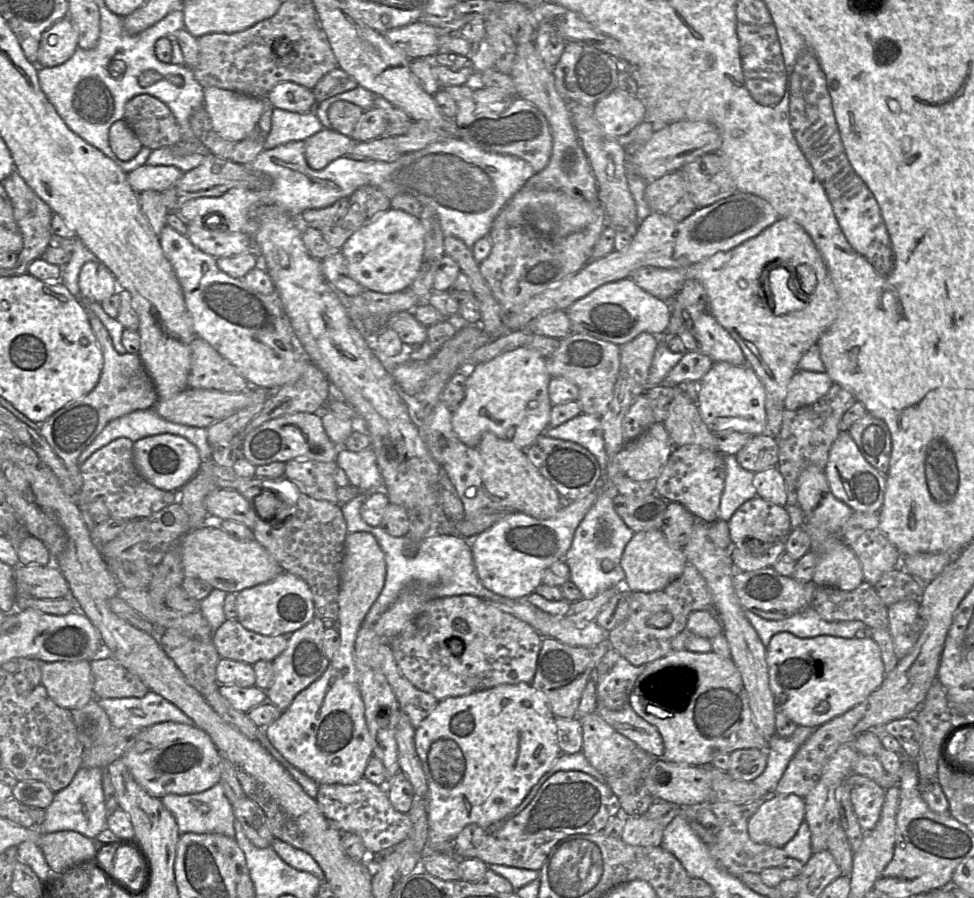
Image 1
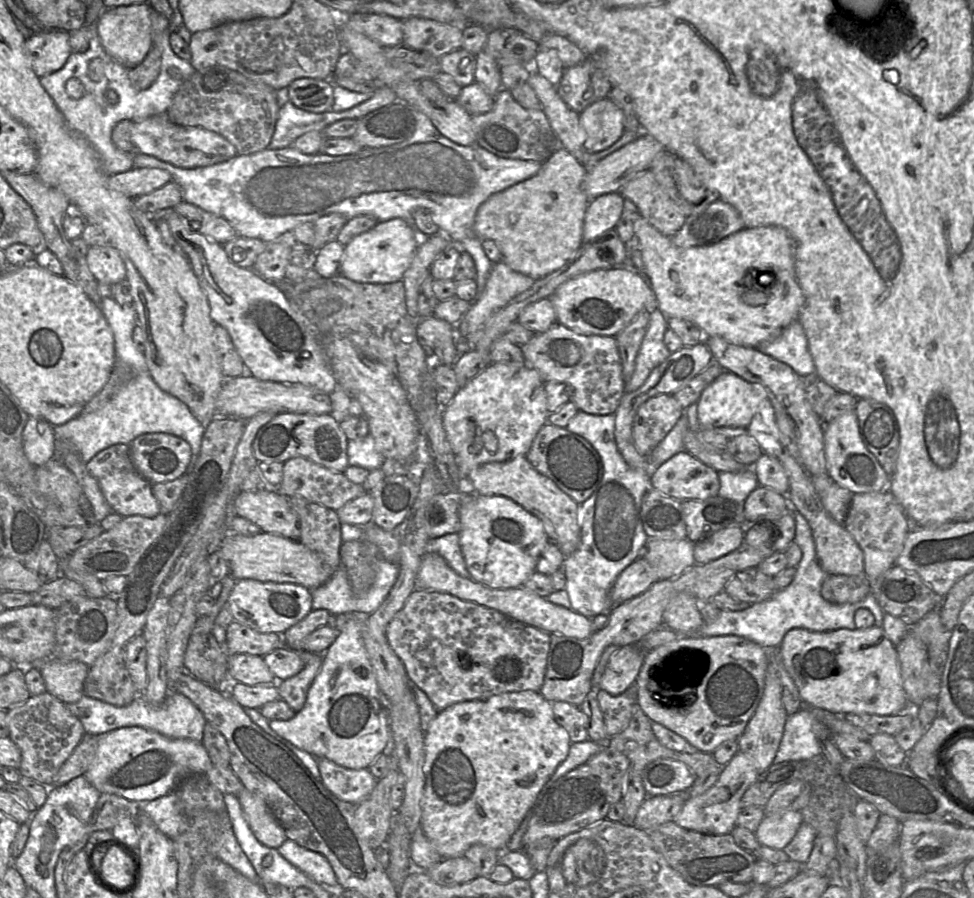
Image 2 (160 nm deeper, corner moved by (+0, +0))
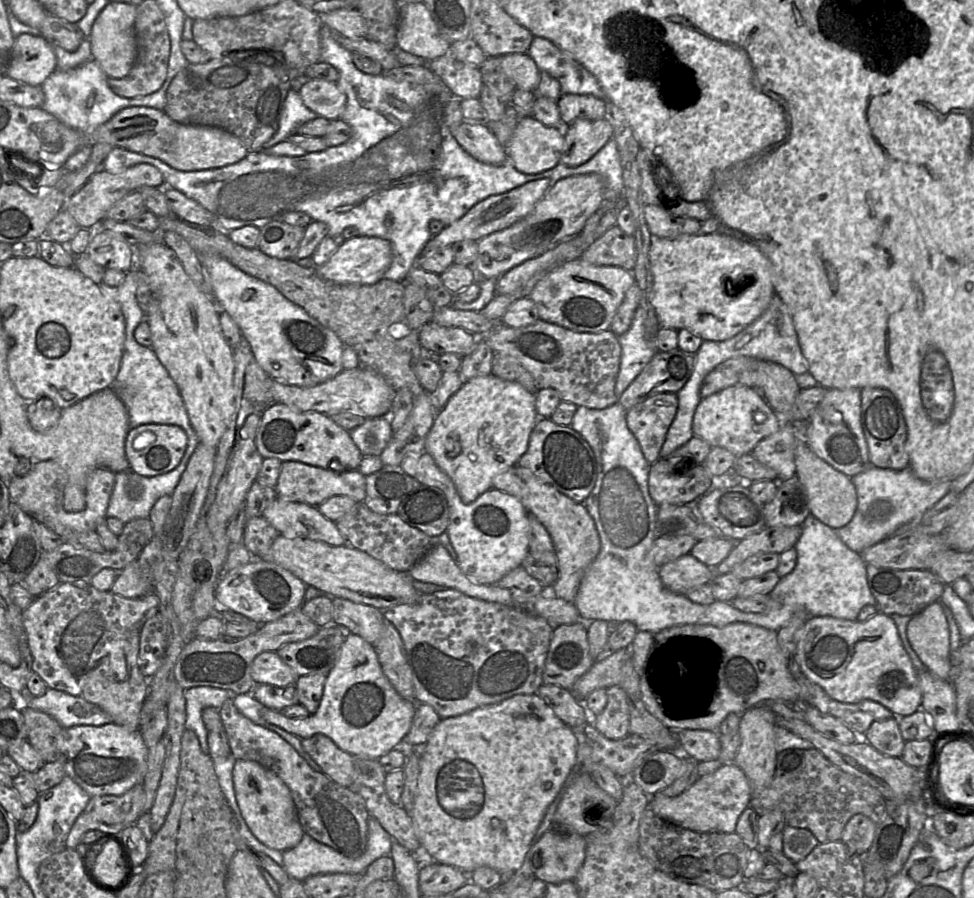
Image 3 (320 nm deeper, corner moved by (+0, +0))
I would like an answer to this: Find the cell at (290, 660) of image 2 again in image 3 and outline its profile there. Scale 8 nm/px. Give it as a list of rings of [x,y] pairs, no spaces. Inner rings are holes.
[[[332,623],[320,627],[314,636],[300,642],[288,643],[276,652],[298,676],[328,676],[338,660],[344,640],[339,627]]]

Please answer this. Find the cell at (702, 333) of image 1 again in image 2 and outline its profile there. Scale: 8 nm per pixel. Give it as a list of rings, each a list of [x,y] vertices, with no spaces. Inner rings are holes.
[[[719,336],[705,337],[704,343],[709,347],[713,362],[720,365],[725,371],[730,371],[752,383],[762,384],[770,394],[770,400],[777,399],[783,404],[787,413],[796,425],[799,445],[798,461],[812,475],[827,473],[825,455],[824,427],[821,417],[813,410],[807,398],[806,378],[797,374],[789,365],[771,357],[757,348],[733,344]]]

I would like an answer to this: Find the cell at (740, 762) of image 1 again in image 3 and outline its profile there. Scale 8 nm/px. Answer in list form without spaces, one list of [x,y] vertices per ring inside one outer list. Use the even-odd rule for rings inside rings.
[[[722,764],[711,774],[699,777],[685,792],[667,797],[662,792],[650,798],[650,808],[661,819],[695,832],[733,833],[740,815],[749,807],[751,785],[744,772],[735,764]]]

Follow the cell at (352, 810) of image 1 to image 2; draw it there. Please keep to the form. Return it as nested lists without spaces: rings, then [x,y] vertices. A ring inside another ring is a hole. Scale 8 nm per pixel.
[[[316,758],[324,786],[338,799],[358,805],[374,790],[378,780],[368,768],[348,769],[327,758]]]

